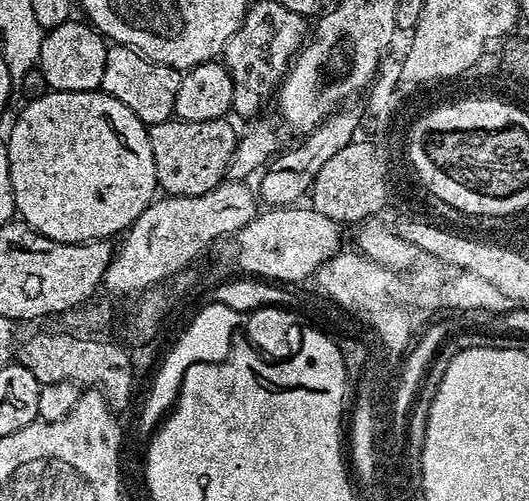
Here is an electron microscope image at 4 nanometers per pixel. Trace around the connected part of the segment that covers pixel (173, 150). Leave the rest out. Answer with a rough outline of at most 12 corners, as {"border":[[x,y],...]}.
{"border":[[228,119],[148,125],[157,187],[207,194],[239,139]]}

